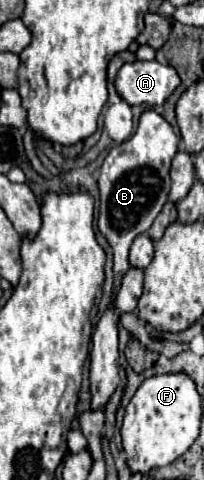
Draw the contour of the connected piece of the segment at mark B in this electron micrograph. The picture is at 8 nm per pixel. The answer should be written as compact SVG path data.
M145 110L139 118L135 134L125 140L123 144L111 148L107 154L101 170L99 170L99 192L101 192L101 206L99 206L99 230L113 246L113 262L115 262L115 288L117 294L121 276L129 268L127 256L131 242L141 232L147 232L161 212L163 204L167 202L167 194L171 188L169 168L171 160L177 154L179 138L175 136L171 124L157 114L155 110Z

